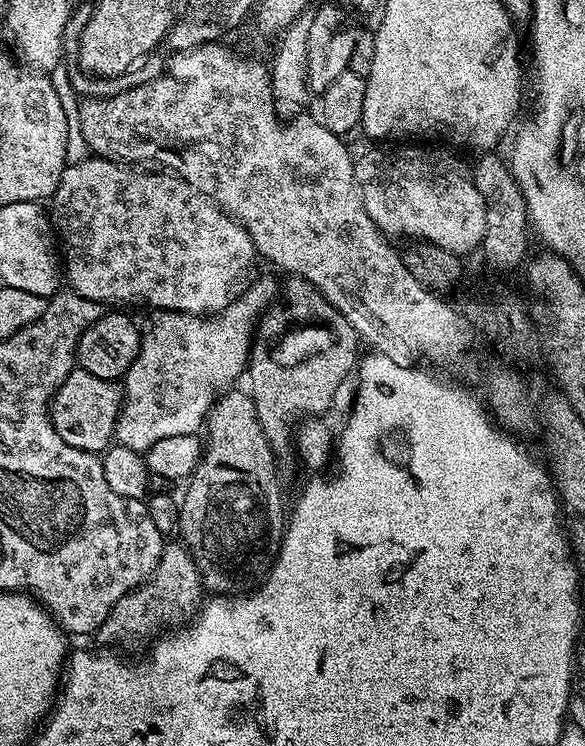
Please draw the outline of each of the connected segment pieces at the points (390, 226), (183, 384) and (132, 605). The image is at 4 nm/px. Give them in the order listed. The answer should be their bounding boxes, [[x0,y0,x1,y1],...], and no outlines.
[[355,146,486,254],[115,276,278,454],[94,542,202,646]]

